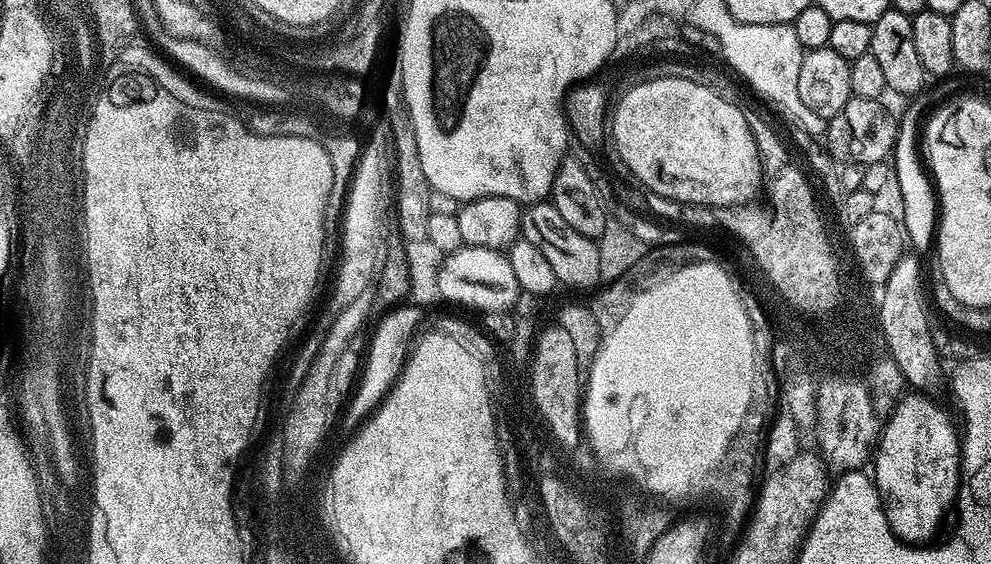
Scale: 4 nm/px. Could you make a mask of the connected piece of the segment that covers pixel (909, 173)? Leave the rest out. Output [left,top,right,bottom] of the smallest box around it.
[892,76,964,254]

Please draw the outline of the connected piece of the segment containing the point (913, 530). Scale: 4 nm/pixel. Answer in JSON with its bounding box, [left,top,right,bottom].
[874,390,961,546]

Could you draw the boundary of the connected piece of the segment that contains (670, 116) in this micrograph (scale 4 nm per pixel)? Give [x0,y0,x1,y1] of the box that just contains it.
[611,74,763,207]

